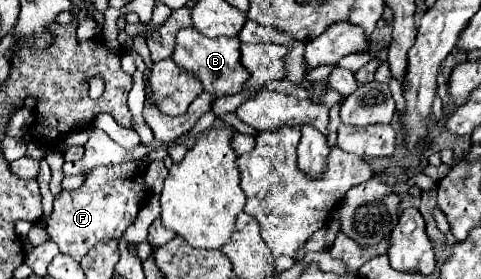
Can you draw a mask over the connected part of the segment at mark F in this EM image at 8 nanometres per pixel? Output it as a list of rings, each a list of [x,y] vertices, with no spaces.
[[[135,163],[99,165],[85,175],[85,183],[79,189],[61,191],[53,201],[53,213],[47,223],[49,237],[59,245],[59,253],[81,261],[83,255],[101,239],[119,239],[125,229],[135,221],[143,201],[147,199],[147,187],[141,169]]]

